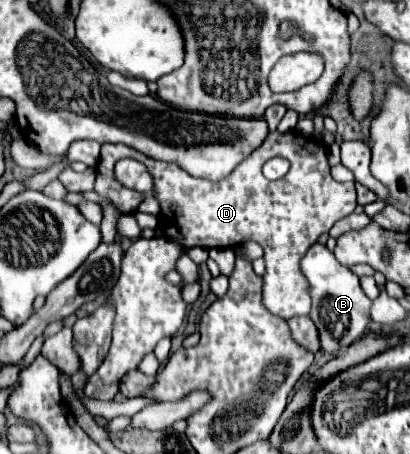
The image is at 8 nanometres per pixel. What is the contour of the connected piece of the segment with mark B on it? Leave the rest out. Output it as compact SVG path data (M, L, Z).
M322 244L310 246L310 250L300 262L300 270L310 284L310 298L312 298L310 320L318 328L320 350L334 354L342 348L348 348L368 328L370 308L372 308L372 300L362 292L358 276L352 274L346 266L338 264L336 256Z

